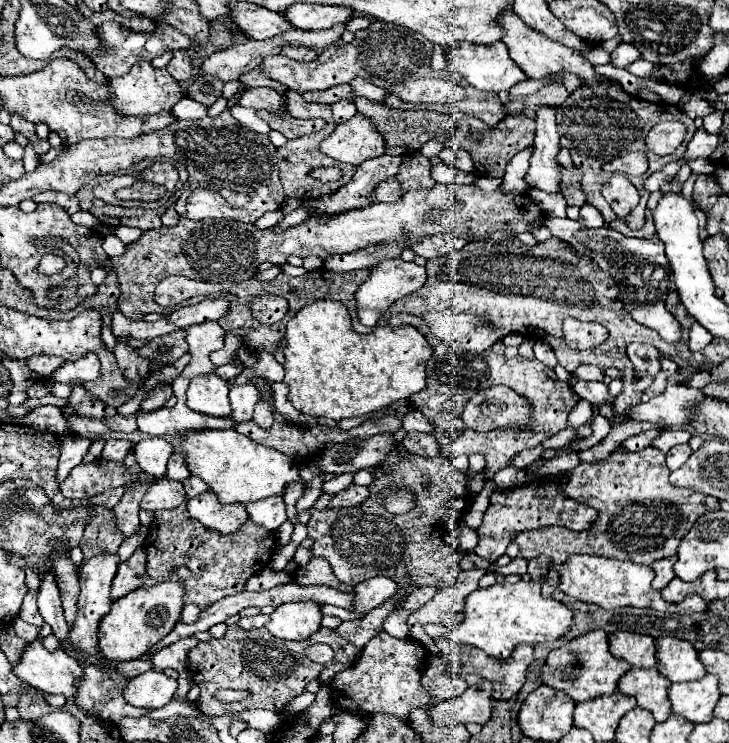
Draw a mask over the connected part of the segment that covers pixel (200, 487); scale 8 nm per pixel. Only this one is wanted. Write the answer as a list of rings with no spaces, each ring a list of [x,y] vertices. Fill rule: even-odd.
[[[194,476],[186,478],[182,484],[184,484],[184,488],[186,488],[186,494],[188,494],[188,498],[192,498],[192,496],[198,496],[198,494],[202,494],[202,492],[206,490],[206,484],[204,484],[200,478],[194,478]]]

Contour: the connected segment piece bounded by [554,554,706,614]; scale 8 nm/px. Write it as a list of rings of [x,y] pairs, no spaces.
[[[572,554],[564,564],[554,564],[560,574],[560,590],[580,602],[590,602],[600,608],[622,608],[622,606],[636,606],[636,608],[656,608],[670,614],[688,614],[688,612],[704,612],[706,602],[696,596],[688,594],[682,602],[672,604],[666,602],[658,590],[650,586],[655,574],[650,566],[642,566],[636,562],[622,562],[606,556],[590,556],[590,554]]]

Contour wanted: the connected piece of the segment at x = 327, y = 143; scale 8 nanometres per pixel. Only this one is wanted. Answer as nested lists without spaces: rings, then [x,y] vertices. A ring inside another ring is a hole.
[[[356,114],[344,124],[338,124],[336,130],[320,142],[320,152],[352,166],[384,154],[384,140],[376,128],[366,120],[366,116]]]

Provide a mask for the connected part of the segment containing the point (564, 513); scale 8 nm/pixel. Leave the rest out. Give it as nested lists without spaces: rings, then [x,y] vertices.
[[[538,478],[534,482],[526,482],[520,488],[506,488],[506,490],[496,490],[490,496],[490,506],[484,514],[482,526],[476,530],[478,532],[478,546],[476,554],[490,564],[494,564],[506,552],[510,540],[522,532],[522,530],[532,530],[548,524],[558,524],[576,532],[584,532],[590,528],[590,524],[598,518],[596,508],[578,504],[572,498],[566,498],[562,494],[562,484],[556,478]]]

